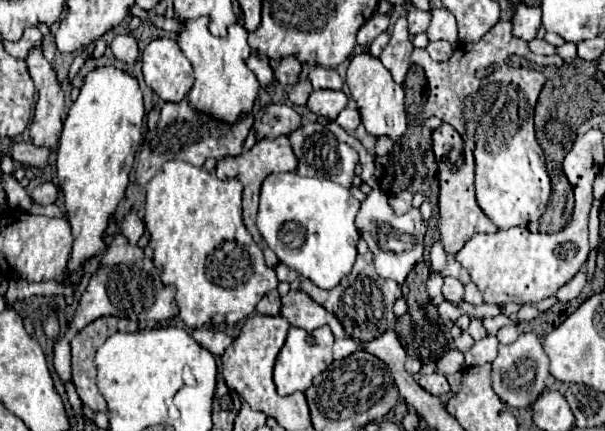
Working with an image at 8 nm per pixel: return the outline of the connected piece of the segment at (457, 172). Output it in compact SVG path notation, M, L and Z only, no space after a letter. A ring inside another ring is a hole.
M441 124L433 130L433 152L439 166L439 232L445 252L455 256L463 244L475 236L475 232L497 232L497 226L483 214L479 204L475 202L475 186L473 186L473 164L465 164L463 156L463 140L459 132L451 124Z

